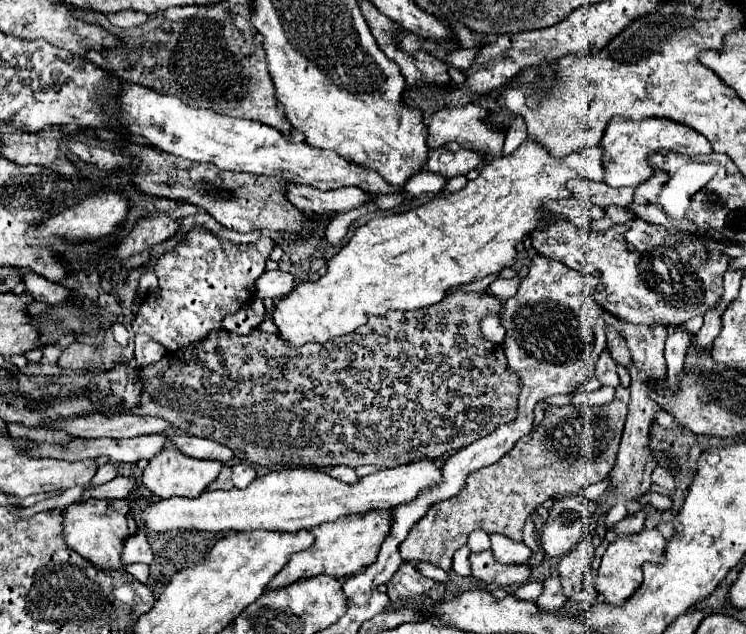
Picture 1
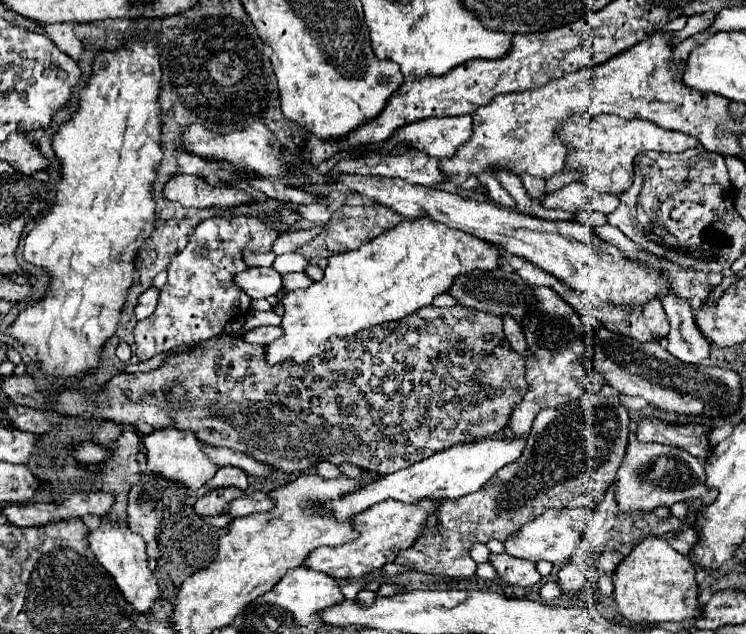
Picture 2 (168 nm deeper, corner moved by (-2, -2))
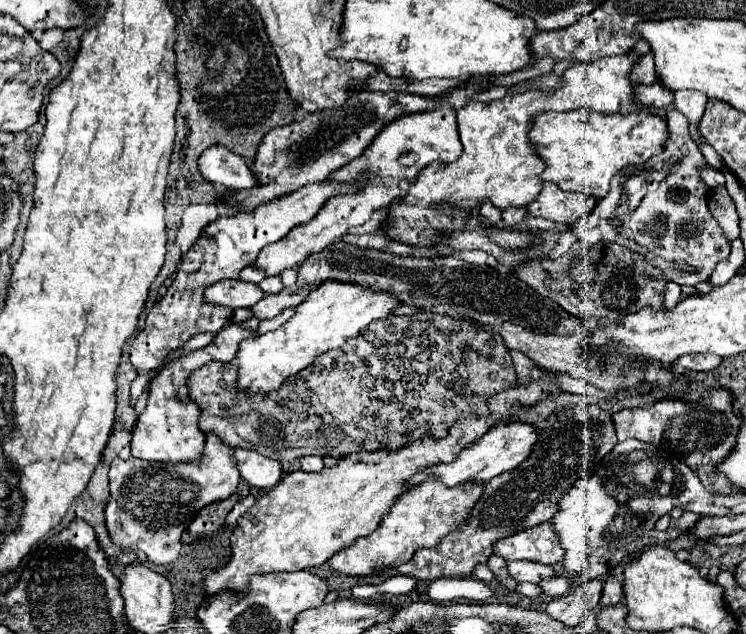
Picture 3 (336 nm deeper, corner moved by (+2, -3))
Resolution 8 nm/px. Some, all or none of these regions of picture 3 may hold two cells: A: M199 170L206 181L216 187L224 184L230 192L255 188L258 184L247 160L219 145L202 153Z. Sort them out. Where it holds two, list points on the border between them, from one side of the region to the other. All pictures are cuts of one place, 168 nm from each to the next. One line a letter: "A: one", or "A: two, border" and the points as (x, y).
A: one

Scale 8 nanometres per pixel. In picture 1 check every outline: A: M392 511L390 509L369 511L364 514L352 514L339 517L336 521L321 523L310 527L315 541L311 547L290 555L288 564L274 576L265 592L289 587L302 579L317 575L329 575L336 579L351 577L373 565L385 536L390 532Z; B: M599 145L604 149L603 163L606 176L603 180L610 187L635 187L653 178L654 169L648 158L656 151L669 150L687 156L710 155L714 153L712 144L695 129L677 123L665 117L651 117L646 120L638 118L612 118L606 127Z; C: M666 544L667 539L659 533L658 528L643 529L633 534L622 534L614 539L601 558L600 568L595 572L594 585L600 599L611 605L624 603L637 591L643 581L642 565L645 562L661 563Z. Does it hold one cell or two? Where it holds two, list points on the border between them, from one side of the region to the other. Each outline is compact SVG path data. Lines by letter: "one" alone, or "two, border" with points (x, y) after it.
A: one
B: one
C: one

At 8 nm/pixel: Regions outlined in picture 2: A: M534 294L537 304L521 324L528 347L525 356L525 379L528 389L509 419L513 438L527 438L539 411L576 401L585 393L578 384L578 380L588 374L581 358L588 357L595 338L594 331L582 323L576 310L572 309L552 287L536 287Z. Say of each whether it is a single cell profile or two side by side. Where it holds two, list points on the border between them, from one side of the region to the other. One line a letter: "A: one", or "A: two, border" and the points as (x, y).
A: one

